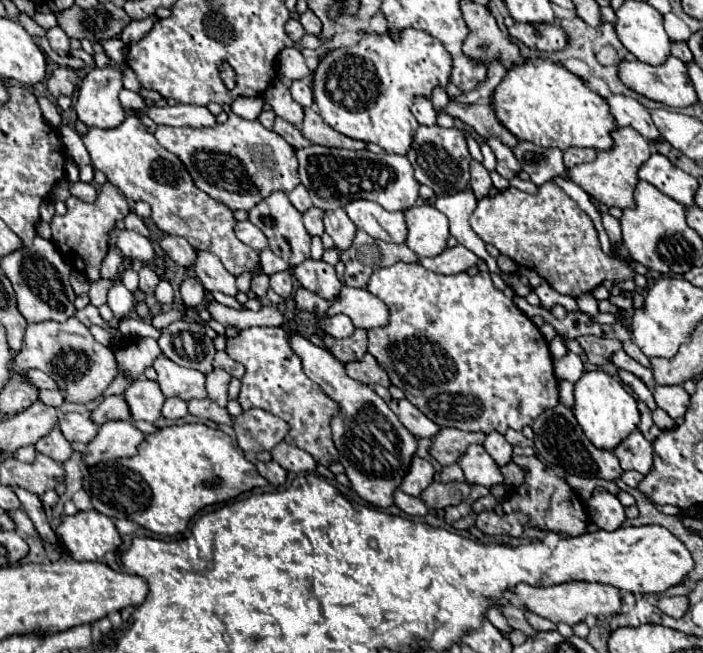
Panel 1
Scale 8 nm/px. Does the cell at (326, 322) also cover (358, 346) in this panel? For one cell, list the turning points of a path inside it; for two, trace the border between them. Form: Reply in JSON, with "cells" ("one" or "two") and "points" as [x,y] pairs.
{"cells":"two","points":[[317,330],[324,331],[325,333],[329,334],[335,339],[344,339],[347,337],[351,337],[351,335],[355,333],[356,328]]}

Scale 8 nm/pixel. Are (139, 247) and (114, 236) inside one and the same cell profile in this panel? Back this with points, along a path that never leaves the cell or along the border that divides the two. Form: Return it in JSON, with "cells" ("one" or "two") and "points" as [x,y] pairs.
{"cells":"one","points":[[125,239]]}

